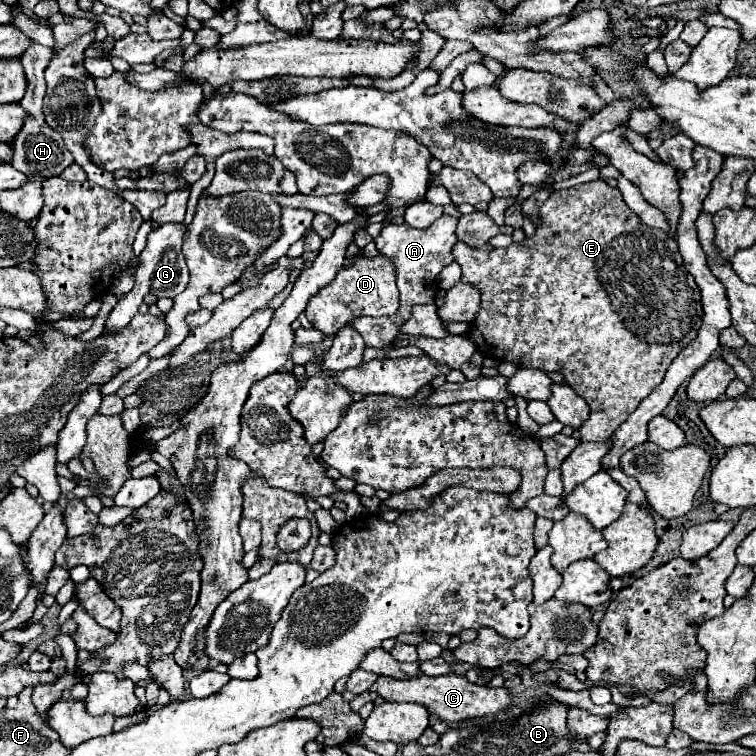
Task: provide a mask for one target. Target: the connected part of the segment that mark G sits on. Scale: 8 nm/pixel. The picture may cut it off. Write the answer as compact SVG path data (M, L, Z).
M165 223L149 233L147 247L139 255L139 267L135 271L135 287L109 313L107 323L105 323L109 331L125 327L133 319L133 315L137 313L137 307L141 305L141 301L147 293L153 293L155 297L171 297L173 299L187 287L189 271L187 271L187 263L181 255L183 235L185 235L185 225L181 225L181 223Z

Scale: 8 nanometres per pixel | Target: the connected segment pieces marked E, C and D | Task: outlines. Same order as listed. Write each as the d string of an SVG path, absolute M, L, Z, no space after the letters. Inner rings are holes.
M601 179L551 193L549 199L541 207L541 221L543 223L537 227L537 233L533 237L529 237L521 243L511 243L505 249L491 249L487 253L483 249L471 249L463 241L455 243L453 259L463 269L463 281L467 285L477 287L481 293L481 307L479 307L477 317L471 323L467 335L471 337L471 341L477 345L477 349L481 353L485 353L485 351L489 351L493 355L503 353L503 357L509 359L509 363L517 365L519 369L533 367L533 369L541 369L545 373L549 373L549 371L561 373L565 377L567 385L571 385L587 401L587 405L591 409L589 419L579 427L581 441L603 441L603 439L609 439L615 433L615 429L637 409L637 405L663 381L663 375L665 375L667 367L671 365L671 361L679 355L679 351L683 347L687 347L697 337L697 331L703 323L701 293L699 293L697 283L691 279L691 273L683 265L677 241L665 231L643 225L643 221L627 207L621 193L615 187L609 187Z
M417 675L411 679L395 679L395 677L379 677L369 691L375 691L379 697L385 701L399 701L399 703L419 703L427 707L431 713L439 715L443 721L455 723L463 719L473 719L473 717L483 717L483 715L495 715L499 709L507 707L511 703L511 695L505 687L493 689L493 687L481 687L469 683L465 677L459 675L441 675L441 677L427 677L427 675Z
M357 255L353 257L353 265L349 269L343 267L329 285L319 289L317 295L309 299L305 313L307 313L309 323L315 329L319 329L325 335L335 335L335 331L339 331L343 325L347 325L349 321L357 317L395 315L397 307L399 307L399 291L395 285L395 271L391 263L387 263L383 255L375 259Z

